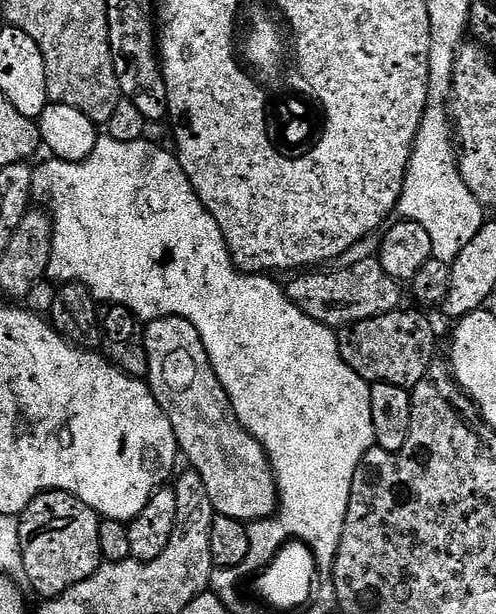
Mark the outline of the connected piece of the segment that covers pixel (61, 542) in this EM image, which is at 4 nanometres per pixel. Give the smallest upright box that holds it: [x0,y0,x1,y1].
[19,489,103,598]

